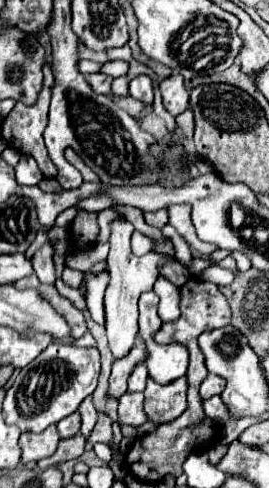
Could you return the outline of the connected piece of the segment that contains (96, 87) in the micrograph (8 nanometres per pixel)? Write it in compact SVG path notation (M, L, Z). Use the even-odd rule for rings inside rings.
M98 72L98 74L90 74L88 82L96 94L110 94L112 92L112 76Z

